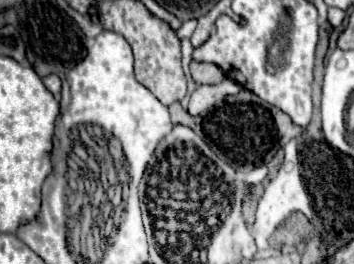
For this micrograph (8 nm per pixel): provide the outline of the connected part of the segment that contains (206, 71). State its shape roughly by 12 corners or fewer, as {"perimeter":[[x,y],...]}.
{"perimeter":[[190,63],[190,75],[198,85],[224,81],[220,67]]}

